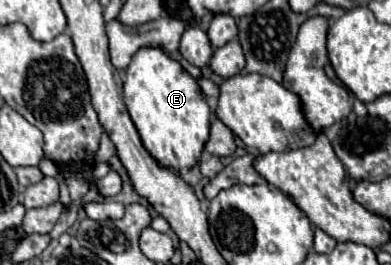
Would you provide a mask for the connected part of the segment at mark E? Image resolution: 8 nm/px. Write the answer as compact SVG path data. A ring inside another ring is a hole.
M140 48L124 78L124 102L150 156L168 170L180 172L200 162L210 138L212 110L196 80L164 50Z

